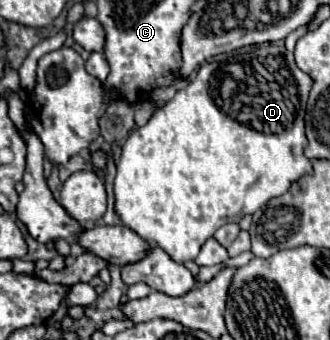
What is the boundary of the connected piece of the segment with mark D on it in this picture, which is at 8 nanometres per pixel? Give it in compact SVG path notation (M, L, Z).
M273 44L257 46L251 52L249 52L249 48L245 48L245 54L243 54L243 50L237 50L233 54L233 58L227 62L203 64L187 88L179 90L171 102L167 102L163 108L155 110L151 120L145 126L135 128L129 134L129 138L125 140L123 150L121 150L121 158L117 164L117 176L115 176L115 188L113 188L113 192L115 192L115 214L121 218L121 222L125 222L131 230L135 230L141 238L163 248L175 262L183 264L187 260L195 260L203 242L207 238L211 238L217 228L221 228L223 224L229 224L229 222L239 222L245 214L255 214L271 198L285 194L289 190L291 182L299 180L303 174L309 174L313 170L311 160L303 156L303 146L307 146L303 118L305 118L305 104L307 104L307 96L309 96L311 86L313 86L311 76L297 68L293 54L287 52L285 48L273 46Z

